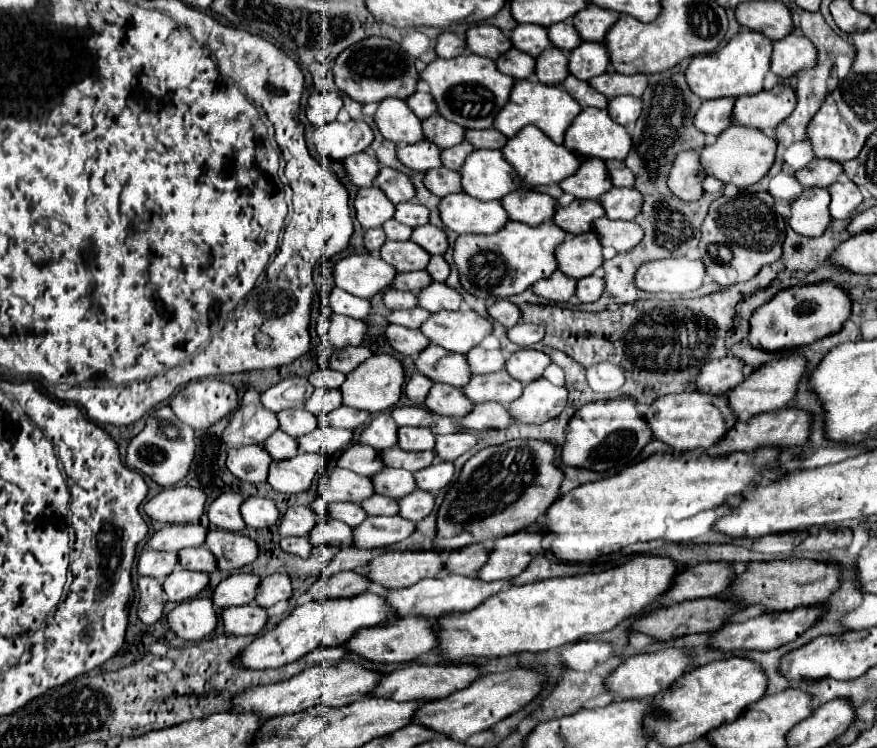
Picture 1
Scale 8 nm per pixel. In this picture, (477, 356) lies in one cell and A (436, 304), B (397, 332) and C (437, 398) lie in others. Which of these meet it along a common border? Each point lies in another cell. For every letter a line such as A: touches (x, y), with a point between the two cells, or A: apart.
A: apart
B: apart
C: apart

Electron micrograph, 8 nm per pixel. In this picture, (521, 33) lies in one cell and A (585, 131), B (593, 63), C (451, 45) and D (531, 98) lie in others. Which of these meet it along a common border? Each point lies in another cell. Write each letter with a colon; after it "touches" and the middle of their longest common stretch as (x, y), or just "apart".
A: apart
B: apart
C: apart
D: apart

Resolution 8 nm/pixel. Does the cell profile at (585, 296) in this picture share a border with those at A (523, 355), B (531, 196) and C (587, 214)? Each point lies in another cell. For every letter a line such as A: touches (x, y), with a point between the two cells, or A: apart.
A: apart
B: apart
C: apart

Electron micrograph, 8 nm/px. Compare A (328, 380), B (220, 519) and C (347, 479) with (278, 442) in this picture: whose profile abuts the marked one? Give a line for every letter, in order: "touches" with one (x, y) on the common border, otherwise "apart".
A: apart
B: apart
C: apart

